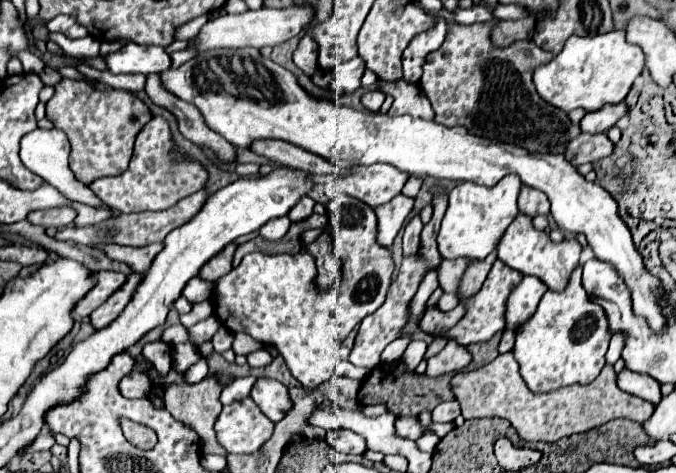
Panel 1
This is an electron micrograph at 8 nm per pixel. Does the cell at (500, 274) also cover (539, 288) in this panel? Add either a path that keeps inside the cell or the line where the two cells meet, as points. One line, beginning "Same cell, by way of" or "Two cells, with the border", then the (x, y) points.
Two cells, with the border (505, 329), (506, 298), (508, 298), (510, 292), (513, 291), (514, 286), (516, 286), (516, 284), (518, 284), (520, 280), (523, 280), (523, 276)

